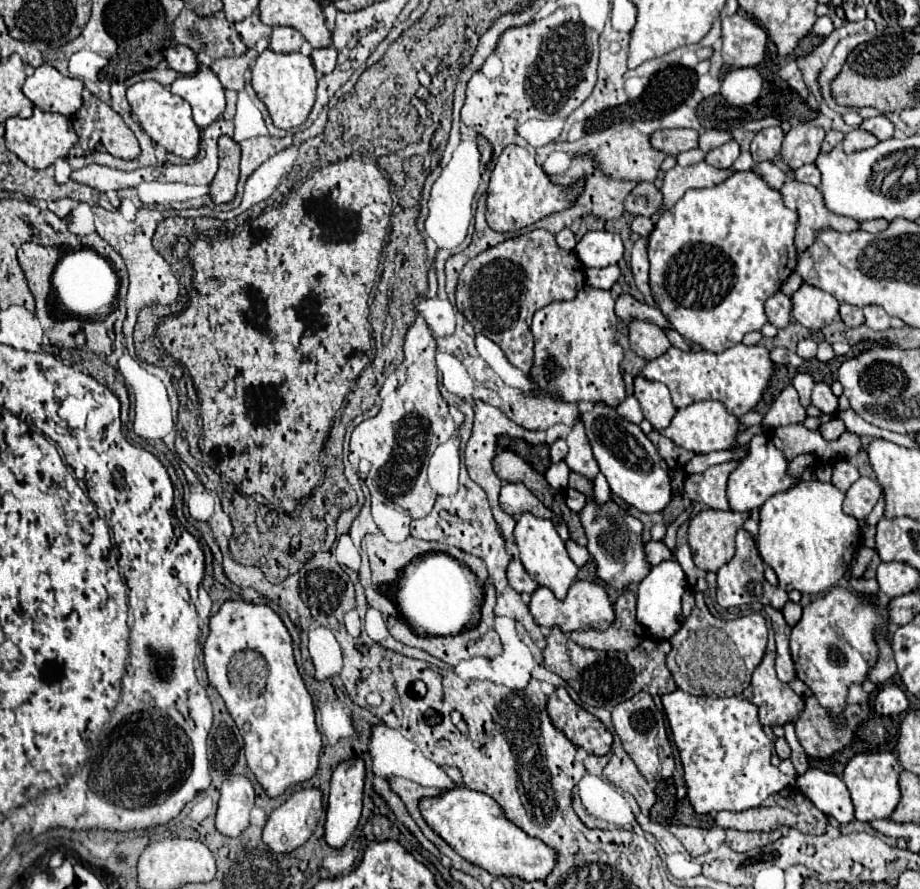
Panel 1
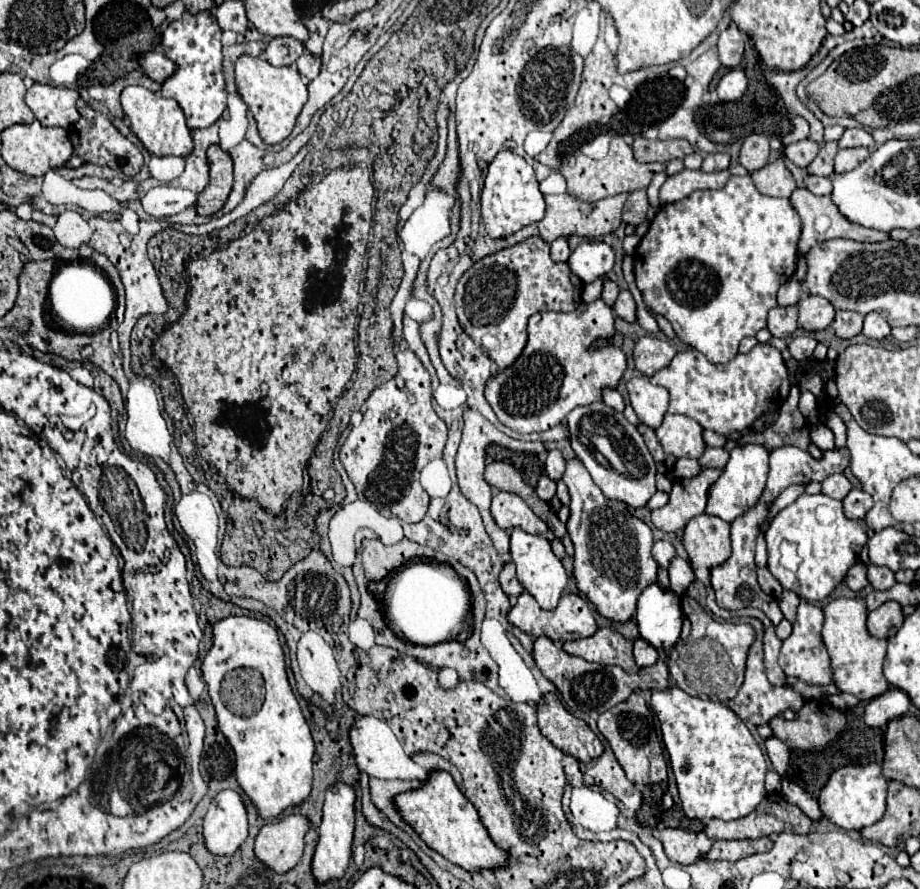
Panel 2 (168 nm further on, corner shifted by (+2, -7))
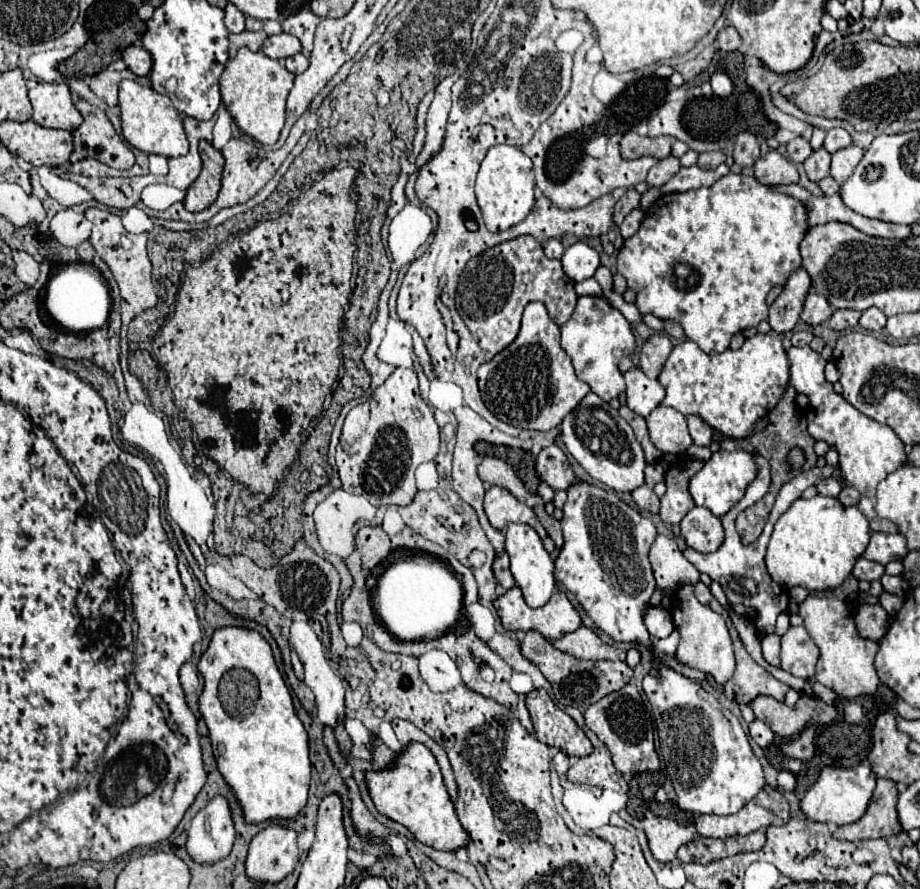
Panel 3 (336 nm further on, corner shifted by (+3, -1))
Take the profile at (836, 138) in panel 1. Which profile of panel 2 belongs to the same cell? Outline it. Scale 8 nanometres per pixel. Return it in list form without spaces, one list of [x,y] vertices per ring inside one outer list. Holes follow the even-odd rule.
[[[835,141],[833,143],[825,143],[819,149],[817,157],[809,163],[807,171],[811,175],[825,175],[825,177],[833,175],[833,159],[835,159],[835,155],[837,155],[837,143]]]

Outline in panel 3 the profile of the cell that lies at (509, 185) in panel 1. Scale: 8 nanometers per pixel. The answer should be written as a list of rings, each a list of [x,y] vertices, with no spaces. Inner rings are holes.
[[[494,145],[484,157],[478,179],[476,179],[476,199],[490,231],[500,233],[512,225],[518,225],[534,207],[534,169],[528,155],[512,145]]]

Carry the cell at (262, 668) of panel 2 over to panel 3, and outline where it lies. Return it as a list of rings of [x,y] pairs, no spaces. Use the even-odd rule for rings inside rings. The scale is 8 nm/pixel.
[[[246,627],[216,629],[206,653],[200,657],[198,671],[204,677],[204,691],[200,695],[200,713],[202,713],[202,717],[208,725],[208,731],[210,731],[210,739],[212,739],[212,745],[214,745],[212,749],[214,749],[214,755],[218,759],[218,769],[224,775],[226,783],[236,793],[236,797],[238,797],[238,801],[244,809],[244,819],[248,823],[260,823],[260,821],[268,821],[268,819],[292,819],[292,817],[296,817],[308,801],[308,785],[310,785],[310,771],[312,771],[310,759],[308,759],[308,733],[306,733],[302,721],[298,719],[298,715],[294,713],[290,691],[288,691],[288,687],[286,687],[286,683],[284,683],[284,679],[282,679],[282,675],[276,667],[276,661],[274,661],[274,655],[272,655],[272,649],[270,649],[268,641],[256,629],[246,629]]]

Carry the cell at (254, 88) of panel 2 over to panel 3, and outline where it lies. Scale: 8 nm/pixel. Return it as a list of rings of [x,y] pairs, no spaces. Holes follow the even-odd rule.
[[[242,47],[238,55],[228,61],[220,77],[222,103],[228,107],[238,127],[260,143],[274,145],[280,137],[286,119],[286,99],[294,85],[294,75],[278,59],[266,57],[262,51],[250,51]]]

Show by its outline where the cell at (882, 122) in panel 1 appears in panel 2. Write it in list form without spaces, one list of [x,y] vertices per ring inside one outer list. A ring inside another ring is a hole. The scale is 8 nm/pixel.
[[[845,129],[845,133],[839,139],[839,149],[847,147],[873,147],[875,141],[865,129]]]

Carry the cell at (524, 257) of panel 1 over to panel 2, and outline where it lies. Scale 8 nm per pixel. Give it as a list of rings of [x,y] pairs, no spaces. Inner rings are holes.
[[[529,237],[513,247],[501,249],[493,255],[483,257],[477,261],[471,269],[463,273],[463,277],[457,283],[455,289],[455,301],[457,301],[457,317],[463,327],[463,331],[481,345],[481,339],[485,335],[495,335],[499,339],[499,347],[487,351],[487,355],[499,365],[499,369],[509,367],[523,351],[523,345],[527,341],[527,319],[533,313],[539,311],[559,311],[569,313],[575,311],[581,303],[581,287],[583,283],[571,273],[567,263],[555,263],[549,257],[549,245],[541,237]]]

